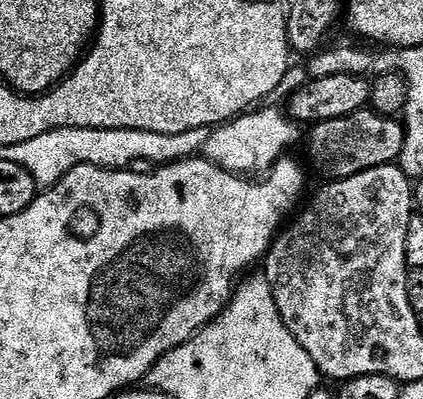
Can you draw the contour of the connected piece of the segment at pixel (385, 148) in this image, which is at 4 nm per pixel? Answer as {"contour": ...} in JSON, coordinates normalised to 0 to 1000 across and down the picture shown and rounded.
{"contour":[[[875,276],[759,306],[728,331],[721,341],[726,391],[735,398],[738,416],[766,441],[761,449],[773,456],[835,446],[835,436],[853,436],[891,416],[936,409],[962,343],[962,323],[941,298],[901,291]]]}

